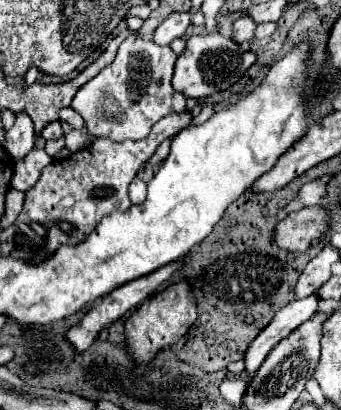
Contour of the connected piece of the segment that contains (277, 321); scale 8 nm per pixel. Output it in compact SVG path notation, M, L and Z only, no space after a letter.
M310 295L306 299L294 299L292 303L288 303L288 307L282 307L274 315L274 319L260 331L260 335L252 341L244 359L246 367L254 373L266 359L266 355L274 349L274 345L288 337L304 321L308 321L316 311L318 311L316 295Z

